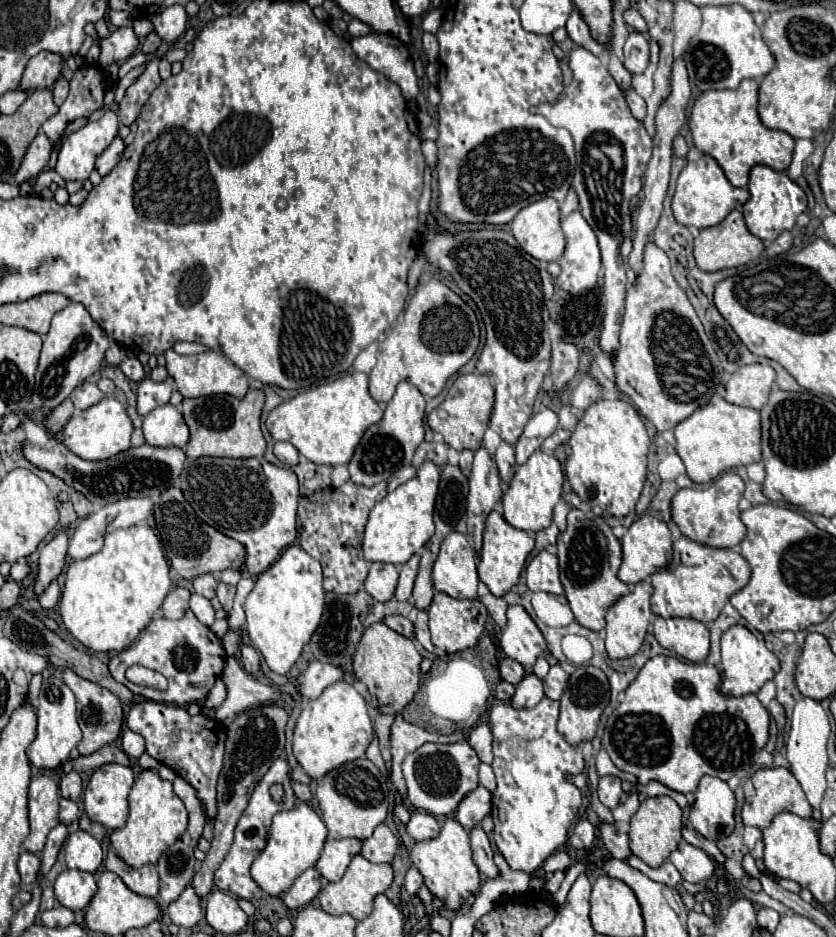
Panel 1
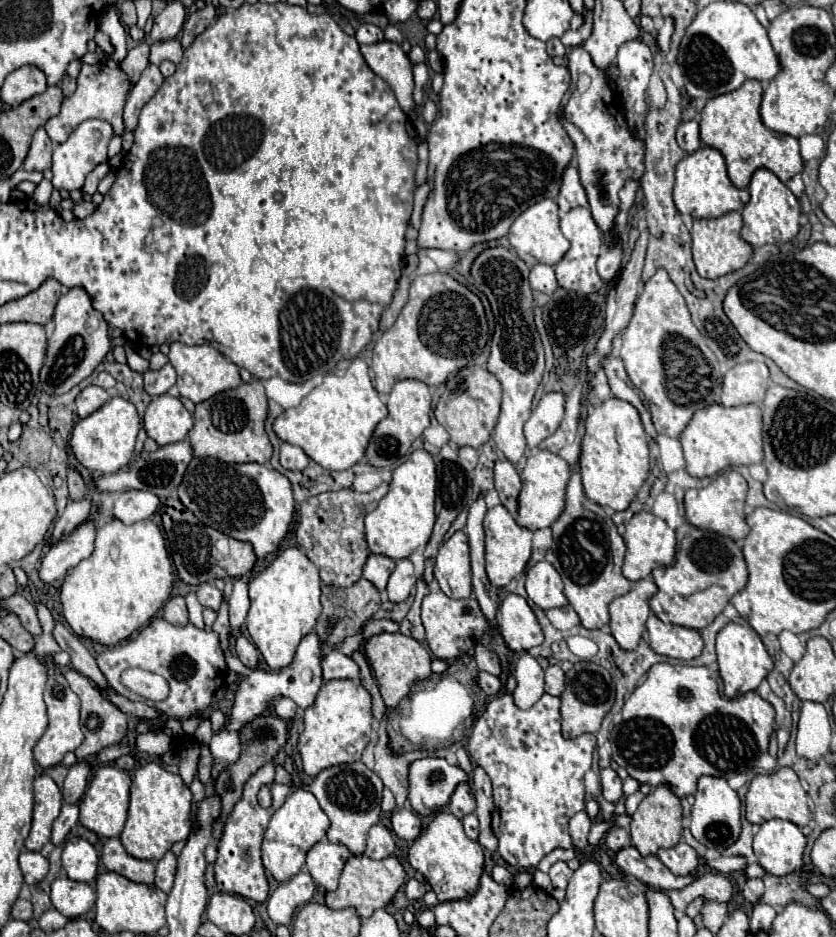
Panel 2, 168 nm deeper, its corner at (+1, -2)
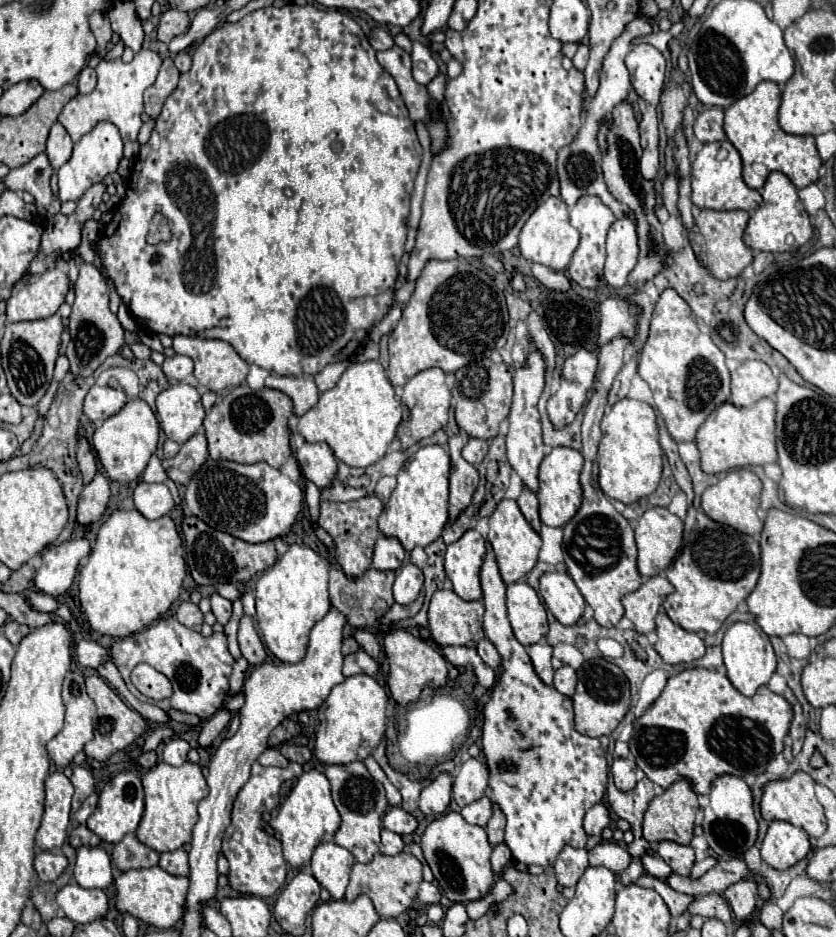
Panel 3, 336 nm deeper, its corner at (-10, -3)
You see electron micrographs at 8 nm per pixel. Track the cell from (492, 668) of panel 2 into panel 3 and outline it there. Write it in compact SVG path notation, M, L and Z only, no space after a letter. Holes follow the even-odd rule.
M482 639L482 641L478 643L476 651L478 651L478 655L482 657L482 661L484 661L486 665L490 665L492 669L496 669L496 667L500 665L500 655L498 655L496 647L494 647L488 639Z

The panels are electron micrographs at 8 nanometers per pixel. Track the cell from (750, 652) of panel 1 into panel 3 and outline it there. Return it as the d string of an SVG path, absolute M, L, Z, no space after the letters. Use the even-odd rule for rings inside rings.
M734 623L722 641L722 655L724 655L724 665L726 665L726 675L730 683L742 693L742 695L754 695L760 685L766 685L776 671L776 655L774 649L768 641L768 637L750 623Z

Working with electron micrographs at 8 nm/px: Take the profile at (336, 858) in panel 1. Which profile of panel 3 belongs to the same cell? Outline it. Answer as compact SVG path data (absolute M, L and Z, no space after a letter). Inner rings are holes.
M332 841L318 845L310 861L312 875L324 889L328 889L332 899L344 899L352 865L354 865L354 855Z

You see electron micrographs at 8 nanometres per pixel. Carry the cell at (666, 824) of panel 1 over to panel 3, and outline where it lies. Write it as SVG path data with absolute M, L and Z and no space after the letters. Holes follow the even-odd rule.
M686 779L676 781L674 785L670 785L664 795L654 797L644 813L644 839L652 845L656 845L662 839L668 841L676 841L680 845L690 845L692 839L692 831L694 831L694 819L696 819L696 811L698 811L698 799L696 793L692 791L690 783Z

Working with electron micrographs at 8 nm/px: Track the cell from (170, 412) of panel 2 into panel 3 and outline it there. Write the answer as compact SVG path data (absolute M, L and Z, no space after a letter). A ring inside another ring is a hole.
M172 383L156 397L156 411L162 421L162 431L176 443L186 443L204 421L200 393L184 383Z

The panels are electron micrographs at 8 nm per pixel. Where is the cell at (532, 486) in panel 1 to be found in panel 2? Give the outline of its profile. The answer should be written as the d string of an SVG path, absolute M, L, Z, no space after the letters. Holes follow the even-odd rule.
M539 450L539 452L531 454L527 458L525 470L521 472L523 488L521 488L521 494L517 500L517 518L515 518L517 524L531 530L531 532L551 526L563 512L565 486L569 482L569 476L571 476L569 464L561 456L557 456L549 450Z

